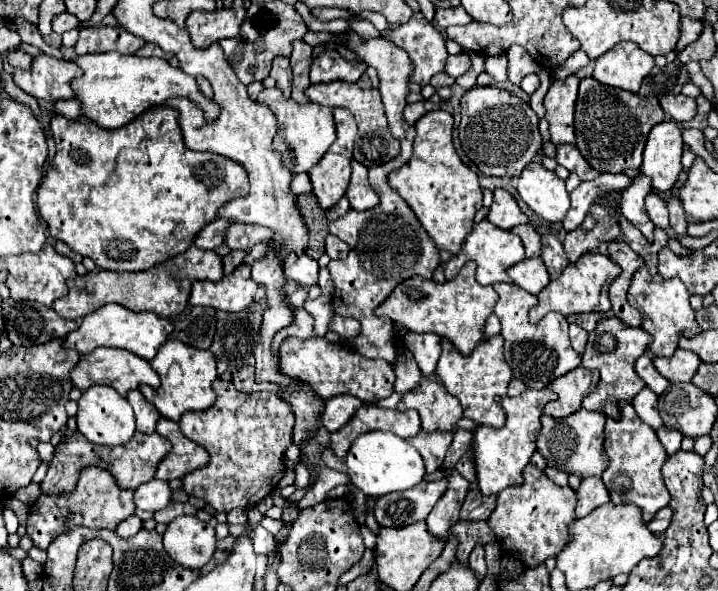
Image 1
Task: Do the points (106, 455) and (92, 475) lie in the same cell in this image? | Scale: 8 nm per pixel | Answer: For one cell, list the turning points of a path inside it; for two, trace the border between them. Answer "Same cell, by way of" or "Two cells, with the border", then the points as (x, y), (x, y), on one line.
Two cells, with the border (58, 494), (73, 490), (81, 469), (84, 469), (86, 466), (104, 468), (104, 470), (112, 474), (116, 484), (122, 490), (131, 490)

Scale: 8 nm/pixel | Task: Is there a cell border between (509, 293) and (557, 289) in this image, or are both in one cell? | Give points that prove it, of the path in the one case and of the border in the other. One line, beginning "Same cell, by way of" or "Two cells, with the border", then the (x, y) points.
Two cells, with the border (537, 295), (538, 305), (535, 305), (528, 314), (528, 320), (531, 323), (537, 324), (537, 321), (540, 321), (550, 312), (557, 312), (566, 317)

